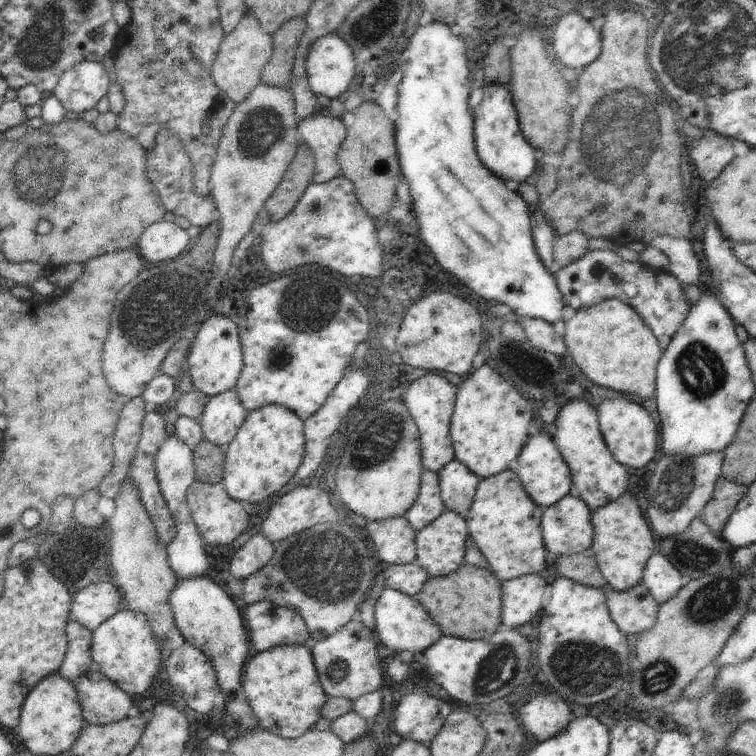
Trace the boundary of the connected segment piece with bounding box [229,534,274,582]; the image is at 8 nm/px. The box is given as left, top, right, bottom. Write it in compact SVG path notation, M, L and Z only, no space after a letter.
M256 534L234 554L230 562L230 574L243 582L250 574L264 568L273 555L274 543L266 536Z

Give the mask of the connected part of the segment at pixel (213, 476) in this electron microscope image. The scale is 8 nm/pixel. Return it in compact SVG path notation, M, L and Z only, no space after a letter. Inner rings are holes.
M203 439L193 452L195 481L217 484L223 480L224 448Z

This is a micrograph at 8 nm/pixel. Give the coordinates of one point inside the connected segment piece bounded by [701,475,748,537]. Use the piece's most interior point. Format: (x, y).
(727, 494)

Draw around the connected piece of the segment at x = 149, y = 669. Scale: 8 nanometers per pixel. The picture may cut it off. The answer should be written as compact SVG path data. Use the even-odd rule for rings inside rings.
M122 608L104 620L93 631L90 654L93 664L89 672L102 672L117 688L132 697L142 696L152 686L154 677L159 675L161 650L148 618L136 610Z

